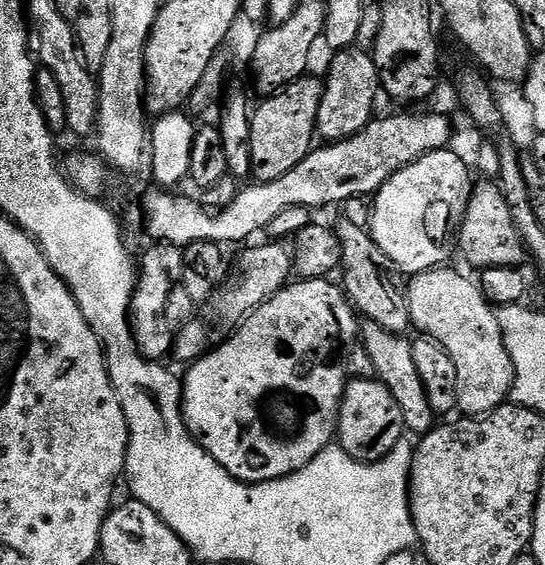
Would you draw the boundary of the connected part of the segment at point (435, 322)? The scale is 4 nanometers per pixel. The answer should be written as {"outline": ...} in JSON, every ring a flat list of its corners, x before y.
{"outline":[[452,266,431,268,429,272,419,272,407,281,408,309,412,319,411,327,429,340,437,340,454,358,454,370,458,370,458,402,457,409,465,417,475,418,487,416,505,403,512,395,514,386,514,362,510,362,510,354,506,350,506,342,502,330,498,326,496,308,489,304,475,279,467,280]]}

